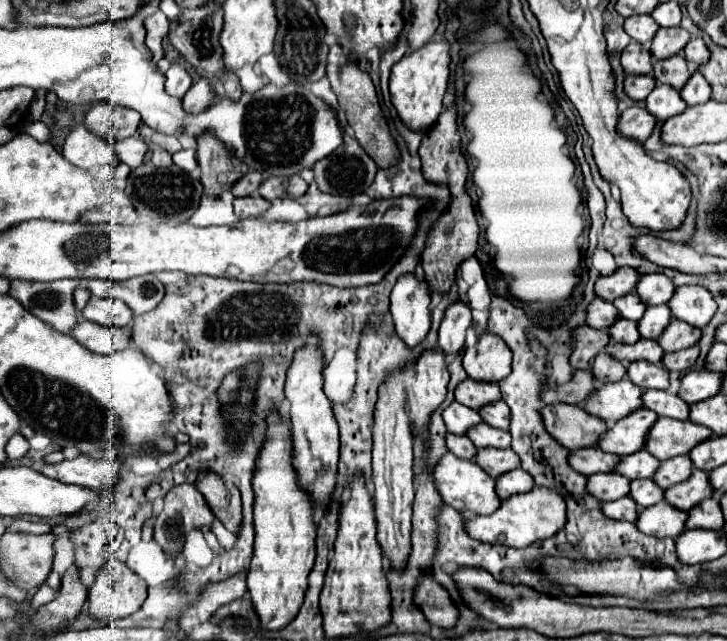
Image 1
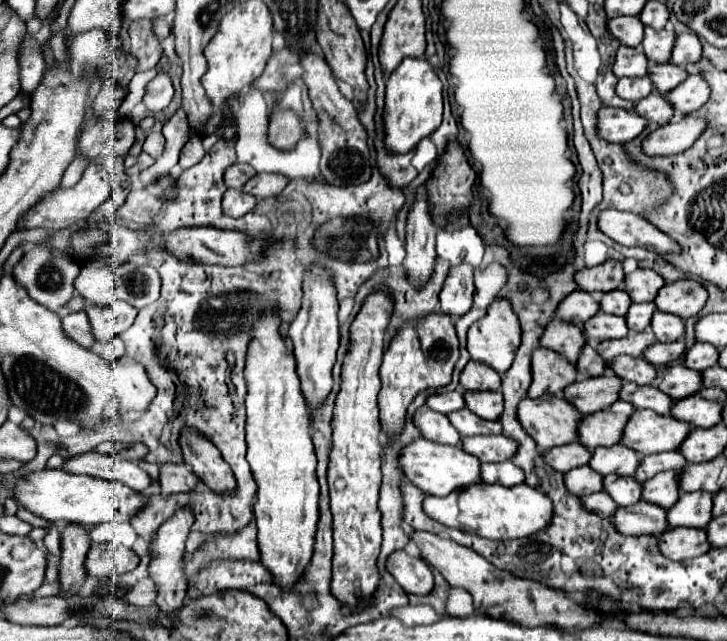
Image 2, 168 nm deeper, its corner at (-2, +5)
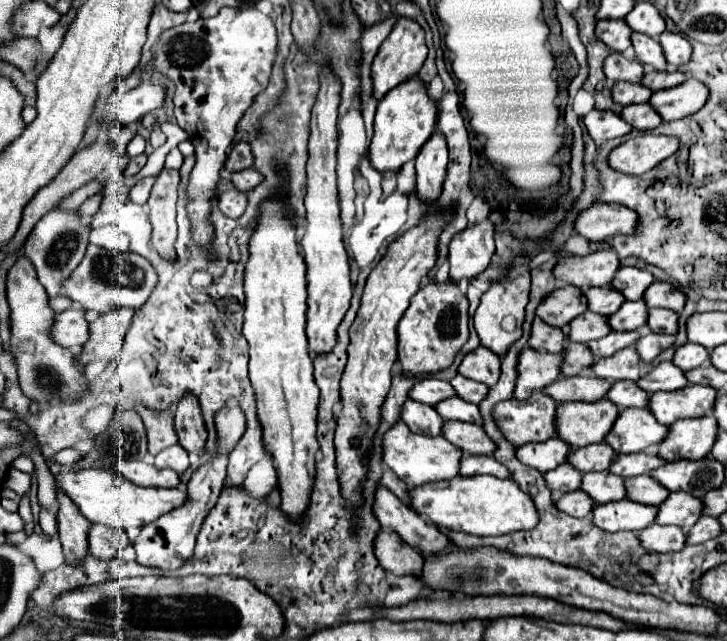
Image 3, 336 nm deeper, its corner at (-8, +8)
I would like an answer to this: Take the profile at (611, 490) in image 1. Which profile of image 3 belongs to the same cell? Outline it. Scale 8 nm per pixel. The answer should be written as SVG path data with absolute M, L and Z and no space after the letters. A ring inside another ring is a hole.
M563 463L561 467L547 471L545 481L553 493L571 493L581 489L581 471L575 471L571 463Z

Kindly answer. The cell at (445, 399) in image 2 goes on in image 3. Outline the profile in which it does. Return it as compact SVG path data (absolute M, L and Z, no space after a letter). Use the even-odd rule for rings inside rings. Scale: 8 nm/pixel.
M435 377L415 383L415 387L409 393L411 399L425 403L425 405L437 405L449 397L455 397L455 395L457 395L457 391L453 389L453 385L449 381L439 381Z

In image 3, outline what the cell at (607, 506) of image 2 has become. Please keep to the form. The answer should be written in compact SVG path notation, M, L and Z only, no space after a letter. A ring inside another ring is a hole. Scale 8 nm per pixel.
M579 489L579 491L573 491L573 493L565 493L557 501L557 507L571 517L587 517L587 515L591 515L595 503L593 503L593 499L589 499L589 495L585 495Z

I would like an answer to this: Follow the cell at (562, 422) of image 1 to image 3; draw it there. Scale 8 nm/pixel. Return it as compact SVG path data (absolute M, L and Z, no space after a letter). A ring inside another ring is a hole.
M535 391L529 399L517 401L507 399L495 405L495 421L503 435L515 443L541 443L543 439L557 437L555 417L559 403L545 395L543 391Z

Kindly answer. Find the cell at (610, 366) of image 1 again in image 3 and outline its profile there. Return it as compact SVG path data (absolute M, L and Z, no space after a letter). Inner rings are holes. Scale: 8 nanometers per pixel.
M565 343L565 361L561 365L561 371L565 377L581 375L591 369L595 363L593 353L589 353L589 347L585 343Z

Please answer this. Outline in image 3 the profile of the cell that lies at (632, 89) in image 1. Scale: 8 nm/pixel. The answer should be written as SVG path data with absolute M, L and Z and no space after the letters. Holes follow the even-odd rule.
M615 83L611 87L613 99L617 99L621 105L631 105L631 103L647 103L653 95L645 85L641 83Z

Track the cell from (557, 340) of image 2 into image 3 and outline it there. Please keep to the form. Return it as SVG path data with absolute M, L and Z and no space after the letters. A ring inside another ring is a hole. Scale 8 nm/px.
M543 319L533 321L533 331L529 339L529 347L537 351L549 351L549 353L563 353L563 343L567 341L567 335L559 327L547 325Z

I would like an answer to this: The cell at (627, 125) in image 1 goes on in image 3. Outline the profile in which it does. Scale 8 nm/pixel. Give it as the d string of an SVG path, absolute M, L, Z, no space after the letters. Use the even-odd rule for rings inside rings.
M593 109L583 117L583 123L595 141L623 137L633 131L633 127L629 127L629 123L625 123L625 119L621 119L621 115L615 111Z

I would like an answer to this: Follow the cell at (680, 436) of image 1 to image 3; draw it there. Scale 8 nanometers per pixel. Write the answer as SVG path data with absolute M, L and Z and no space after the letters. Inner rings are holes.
M623 409L605 443L617 453L641 453L661 443L665 435L669 435L669 427L657 423L649 409Z

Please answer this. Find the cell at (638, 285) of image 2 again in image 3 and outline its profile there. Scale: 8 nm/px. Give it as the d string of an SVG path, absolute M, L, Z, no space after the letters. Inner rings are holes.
M621 267L617 271L617 277L611 281L611 287L621 291L629 301L637 301L641 295L645 295L645 287L649 287L653 281L655 277L647 269Z

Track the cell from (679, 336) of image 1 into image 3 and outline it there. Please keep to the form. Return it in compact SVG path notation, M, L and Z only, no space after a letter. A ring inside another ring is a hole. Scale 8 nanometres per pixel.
M649 309L647 325L653 333L671 333L679 331L679 313L669 309Z

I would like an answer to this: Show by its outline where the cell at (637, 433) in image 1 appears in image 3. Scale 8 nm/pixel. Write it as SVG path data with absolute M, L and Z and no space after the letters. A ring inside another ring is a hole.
M601 399L595 403L569 401L557 409L557 435L573 447L587 447L591 443L603 443L613 423L617 421L619 407Z

